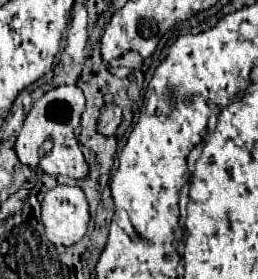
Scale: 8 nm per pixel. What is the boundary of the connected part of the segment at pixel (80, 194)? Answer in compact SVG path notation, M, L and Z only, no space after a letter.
M56 186L42 200L42 222L46 238L56 246L78 242L90 222L86 194L80 186Z

